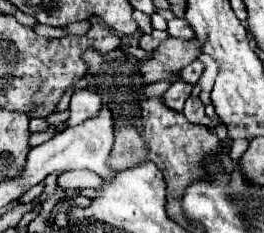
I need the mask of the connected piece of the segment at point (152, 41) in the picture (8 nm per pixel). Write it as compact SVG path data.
M153 30L151 34L141 34L139 38L139 48L147 50L147 52L153 52L161 40L165 40L169 34L167 32L159 32L159 30Z

